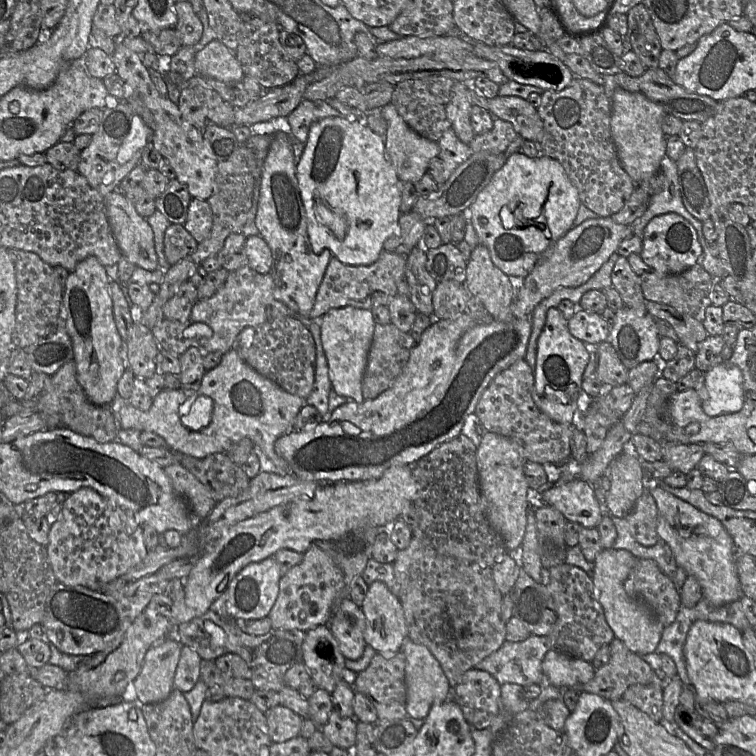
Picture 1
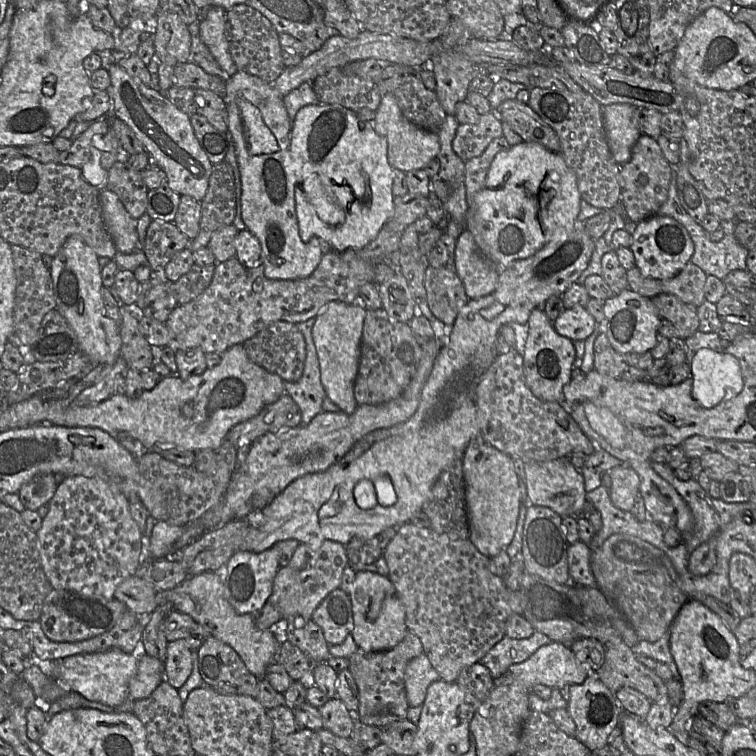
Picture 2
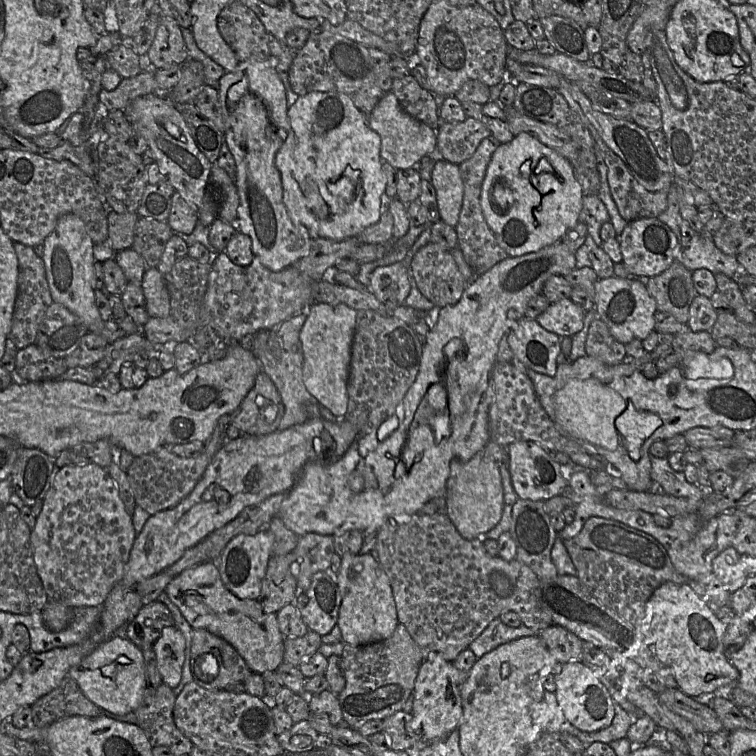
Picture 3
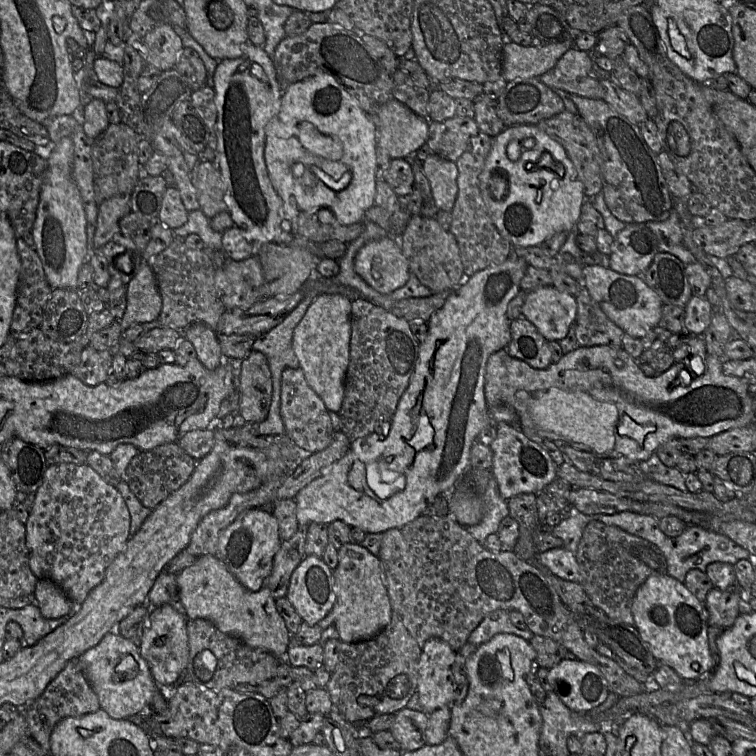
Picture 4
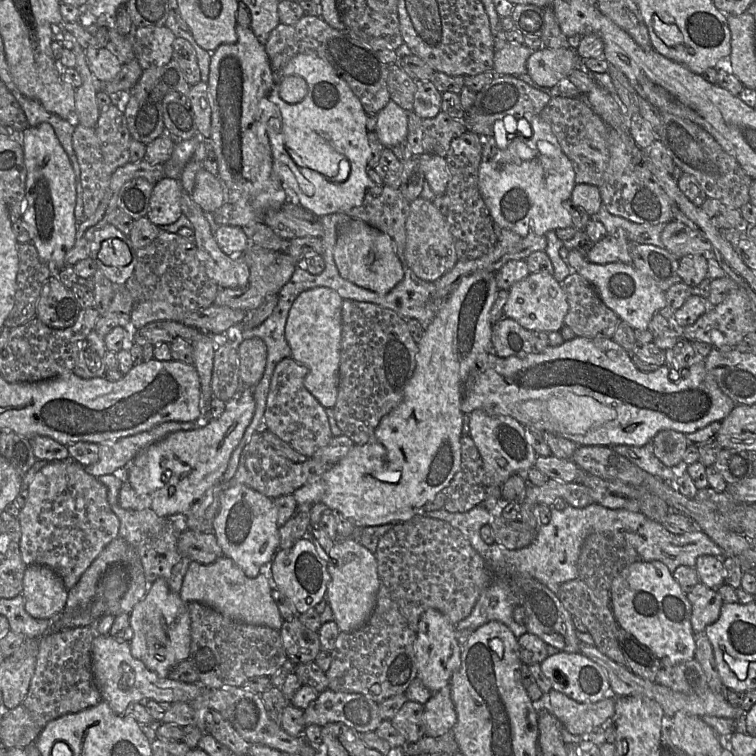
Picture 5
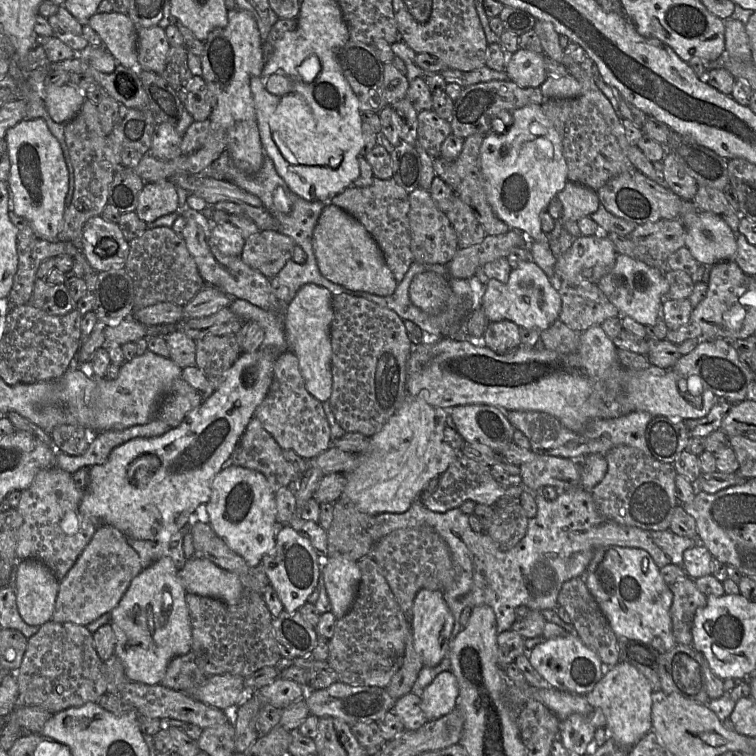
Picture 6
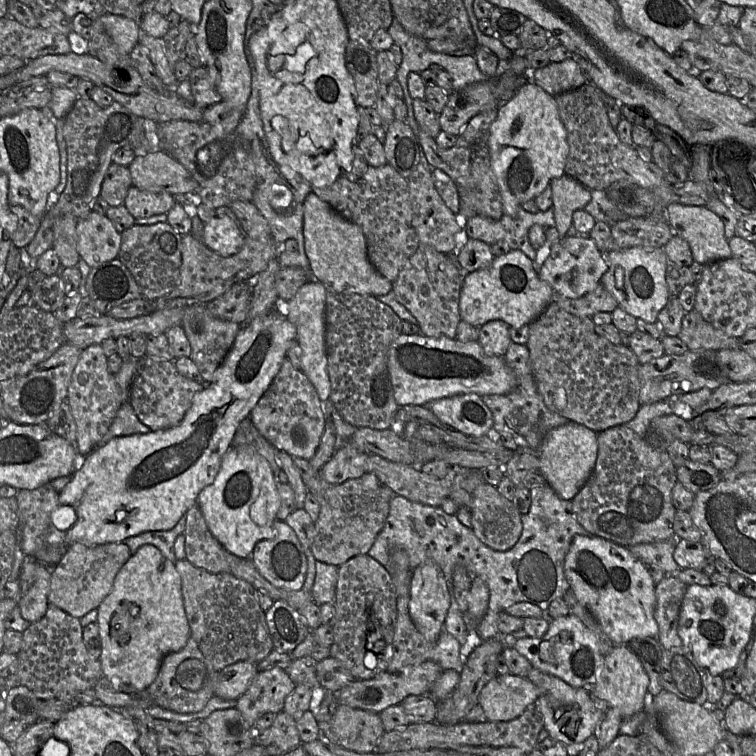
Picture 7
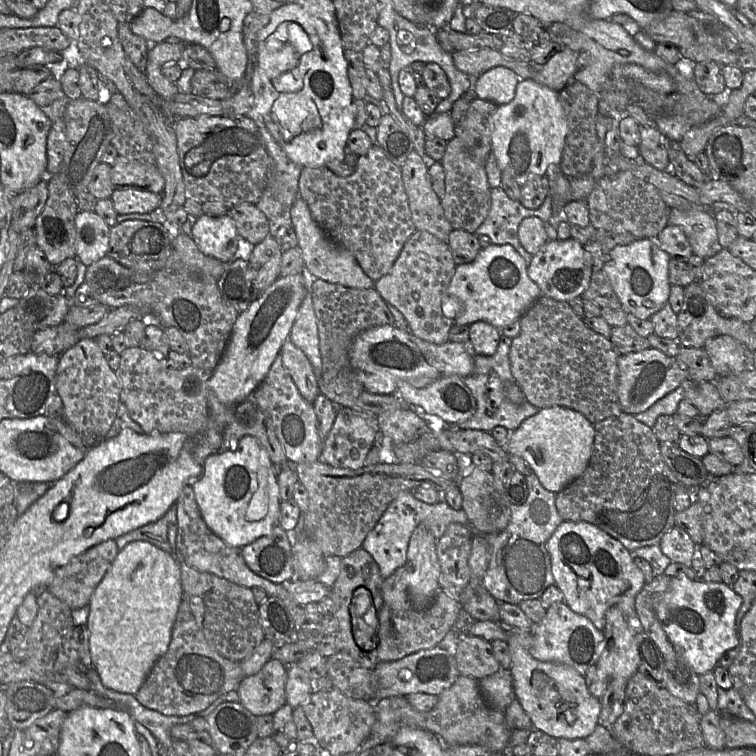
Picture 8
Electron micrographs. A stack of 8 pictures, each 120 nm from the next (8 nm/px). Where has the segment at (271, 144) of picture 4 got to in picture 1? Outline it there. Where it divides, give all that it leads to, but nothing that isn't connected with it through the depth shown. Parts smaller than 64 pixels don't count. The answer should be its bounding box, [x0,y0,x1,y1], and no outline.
[296,117,401,265]

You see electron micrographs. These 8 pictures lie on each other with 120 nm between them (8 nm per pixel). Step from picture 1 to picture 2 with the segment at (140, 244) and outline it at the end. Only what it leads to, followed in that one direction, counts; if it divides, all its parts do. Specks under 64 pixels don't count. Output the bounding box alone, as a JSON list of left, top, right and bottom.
[100,189,140,253]

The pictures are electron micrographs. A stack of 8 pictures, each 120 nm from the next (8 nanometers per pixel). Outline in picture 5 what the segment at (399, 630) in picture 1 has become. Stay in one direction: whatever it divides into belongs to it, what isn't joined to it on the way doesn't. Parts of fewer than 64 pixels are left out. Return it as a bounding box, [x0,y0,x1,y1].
[327,538,380,632]

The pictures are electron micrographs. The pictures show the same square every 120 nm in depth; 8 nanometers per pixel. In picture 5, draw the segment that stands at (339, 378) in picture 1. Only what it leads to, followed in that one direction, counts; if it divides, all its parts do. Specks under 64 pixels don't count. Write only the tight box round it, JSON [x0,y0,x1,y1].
[285,287,343,409]

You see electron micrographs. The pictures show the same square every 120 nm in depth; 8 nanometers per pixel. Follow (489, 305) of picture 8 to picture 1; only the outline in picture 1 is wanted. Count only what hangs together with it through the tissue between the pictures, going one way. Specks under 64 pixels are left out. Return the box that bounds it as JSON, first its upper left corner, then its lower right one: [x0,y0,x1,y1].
[568,309,611,344]

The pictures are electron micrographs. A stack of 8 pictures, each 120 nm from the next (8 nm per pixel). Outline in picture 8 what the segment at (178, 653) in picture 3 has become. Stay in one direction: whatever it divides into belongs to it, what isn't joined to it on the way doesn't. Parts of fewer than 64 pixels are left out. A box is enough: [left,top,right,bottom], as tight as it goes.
[86,541,182,695]

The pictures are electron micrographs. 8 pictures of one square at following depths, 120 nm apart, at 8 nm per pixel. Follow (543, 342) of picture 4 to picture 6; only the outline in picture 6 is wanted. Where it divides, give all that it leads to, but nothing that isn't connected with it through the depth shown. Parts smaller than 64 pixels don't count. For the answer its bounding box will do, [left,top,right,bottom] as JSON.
[481,320,522,354]

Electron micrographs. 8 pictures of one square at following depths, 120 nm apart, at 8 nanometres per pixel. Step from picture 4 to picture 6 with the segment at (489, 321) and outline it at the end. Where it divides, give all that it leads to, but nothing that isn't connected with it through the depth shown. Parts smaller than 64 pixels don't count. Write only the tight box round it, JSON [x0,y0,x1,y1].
[342,395,457,516]

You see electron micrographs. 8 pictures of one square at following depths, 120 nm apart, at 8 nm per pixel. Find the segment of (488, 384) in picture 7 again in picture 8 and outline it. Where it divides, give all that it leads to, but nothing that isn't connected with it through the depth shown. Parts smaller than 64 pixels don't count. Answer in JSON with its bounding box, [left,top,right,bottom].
[348,325,478,395]

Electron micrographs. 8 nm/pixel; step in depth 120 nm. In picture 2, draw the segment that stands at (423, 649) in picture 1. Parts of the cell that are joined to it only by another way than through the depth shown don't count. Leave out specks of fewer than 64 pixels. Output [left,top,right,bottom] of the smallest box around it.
[405,653,441,707]

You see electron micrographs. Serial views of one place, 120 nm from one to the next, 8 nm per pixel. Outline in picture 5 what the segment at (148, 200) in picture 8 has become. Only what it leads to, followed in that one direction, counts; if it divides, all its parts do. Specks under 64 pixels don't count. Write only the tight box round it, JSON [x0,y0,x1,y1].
[146,178,183,226]

